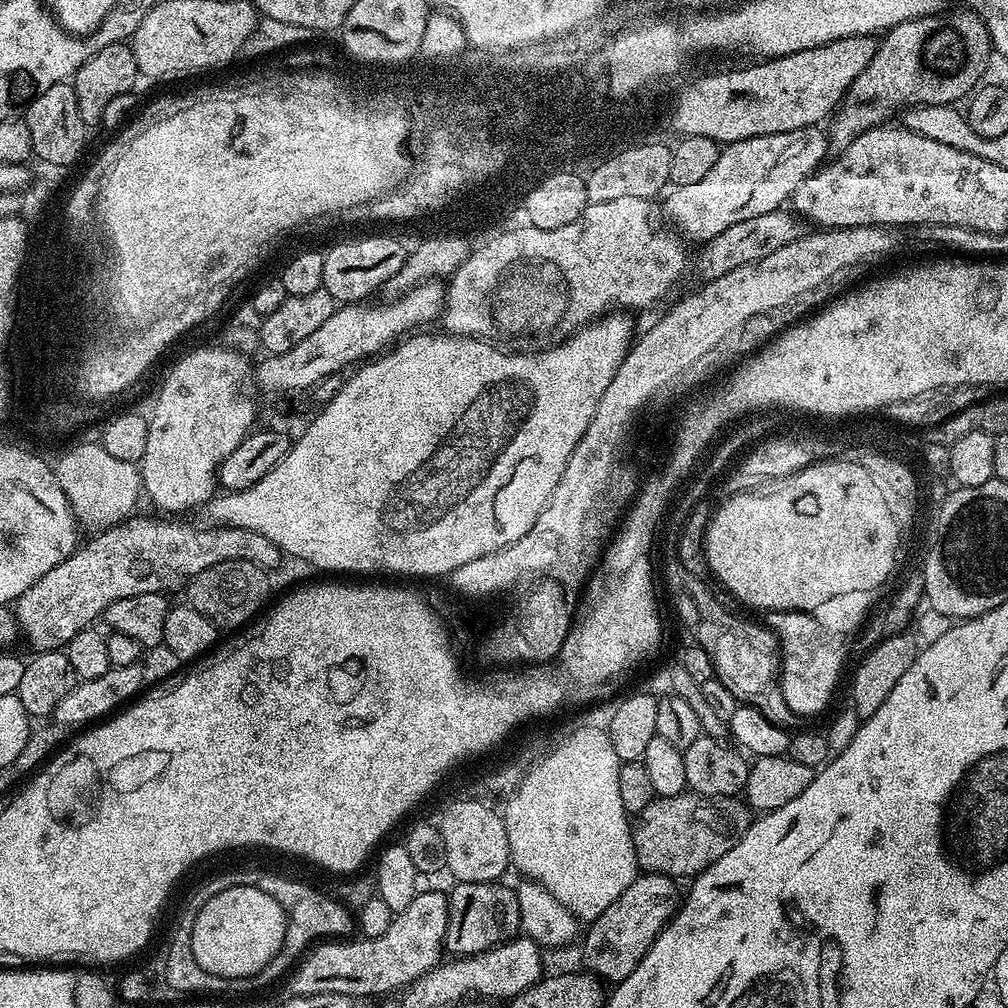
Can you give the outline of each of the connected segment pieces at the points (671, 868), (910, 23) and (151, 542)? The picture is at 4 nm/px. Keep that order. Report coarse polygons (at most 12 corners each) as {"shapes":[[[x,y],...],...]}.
{"shapes":[[[691,790],[635,817],[636,863],[695,878],[739,842],[749,809]],[[971,10],[883,33],[830,140],[843,150],[888,104],[955,105],[990,41]],[[127,521],[14,602],[56,650],[107,605],[230,559],[282,559],[249,528]]]}

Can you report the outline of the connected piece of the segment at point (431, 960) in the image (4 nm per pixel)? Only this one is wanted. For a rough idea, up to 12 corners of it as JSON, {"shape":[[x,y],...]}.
{"shape":[[421,891],[386,934],[317,943],[293,996],[399,993],[441,963],[445,893]]}

